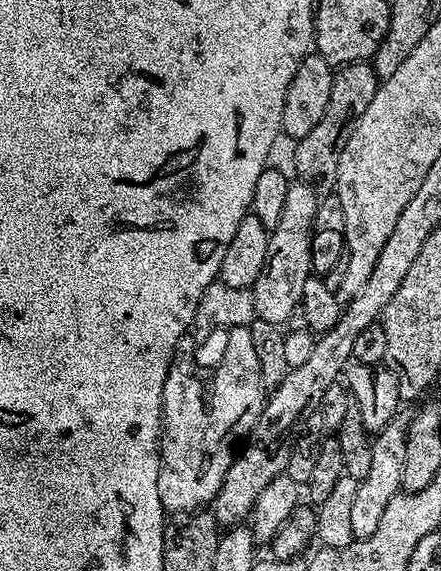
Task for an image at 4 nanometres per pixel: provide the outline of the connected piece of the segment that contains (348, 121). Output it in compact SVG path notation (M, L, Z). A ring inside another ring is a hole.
M360 60L354 64L340 65L334 71L331 82L331 98L327 102L327 110L323 110L323 118L311 129L307 138L296 141L293 152L293 168L297 171L296 179L302 184L312 184L318 193L329 194L334 191L339 170L339 158L343 154L343 146L351 134L353 125L367 110L371 98L375 98L379 77L372 63Z

